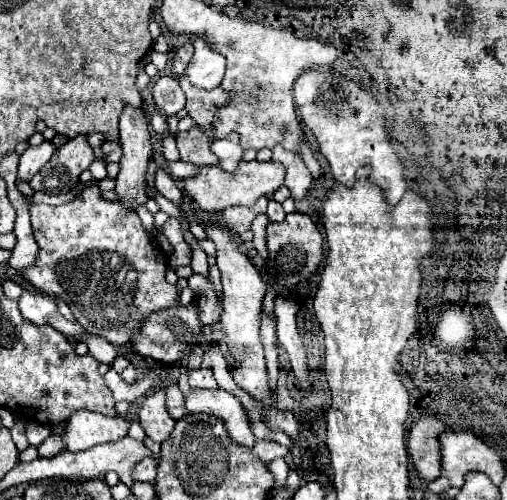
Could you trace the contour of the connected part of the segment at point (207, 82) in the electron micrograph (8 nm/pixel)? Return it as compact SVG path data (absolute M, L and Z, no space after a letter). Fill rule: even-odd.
M194 39L194 57L186 67L186 75L194 87L200 89L214 89L222 83L226 61L220 53L208 47L206 41Z

